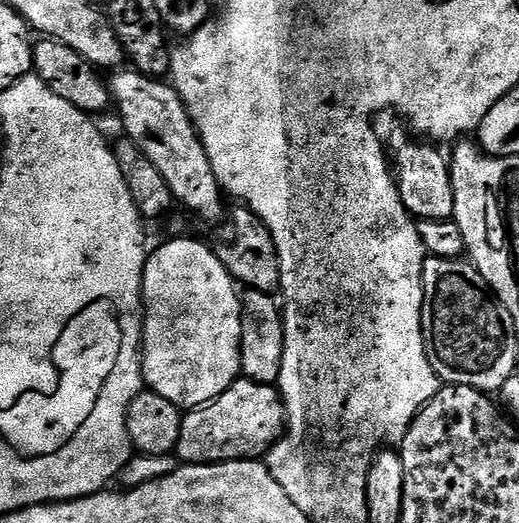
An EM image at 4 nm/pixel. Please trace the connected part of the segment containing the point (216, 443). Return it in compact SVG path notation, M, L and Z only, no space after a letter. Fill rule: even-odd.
M238 377L218 399L181 416L175 452L182 464L225 463L229 459L257 459L285 434L285 403L271 383Z

